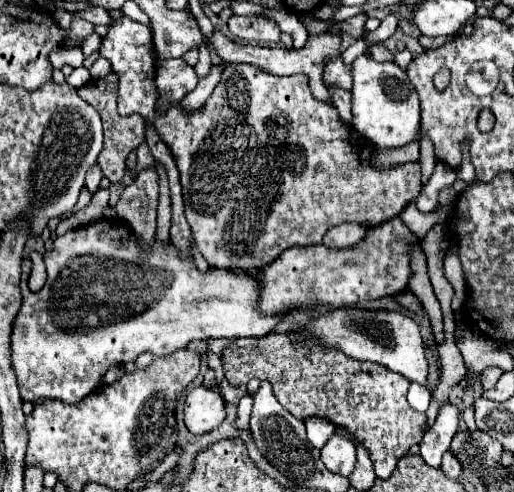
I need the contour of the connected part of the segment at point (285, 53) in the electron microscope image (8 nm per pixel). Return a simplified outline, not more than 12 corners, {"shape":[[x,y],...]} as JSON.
{"shape":[[341,32],[309,36],[303,48],[211,44],[223,62],[245,62],[277,76],[305,74],[325,100],[323,68],[341,56]]}

